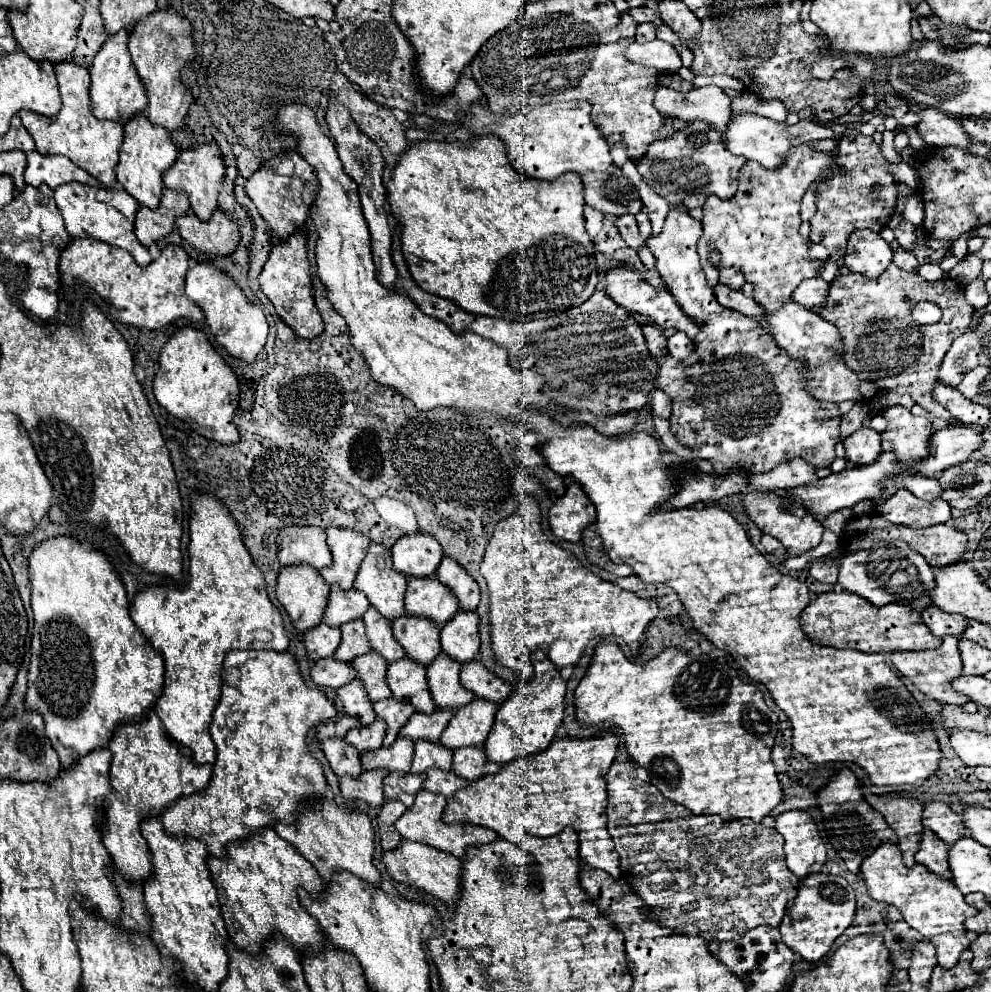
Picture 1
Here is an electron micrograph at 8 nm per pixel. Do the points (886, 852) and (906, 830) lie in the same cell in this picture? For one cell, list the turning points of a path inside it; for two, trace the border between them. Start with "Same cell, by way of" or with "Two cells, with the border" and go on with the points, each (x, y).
Two cells, with the border (897, 843), (902, 854), (904, 865), (907, 865), (908, 867), (913, 867), (915, 864), (917, 864)

